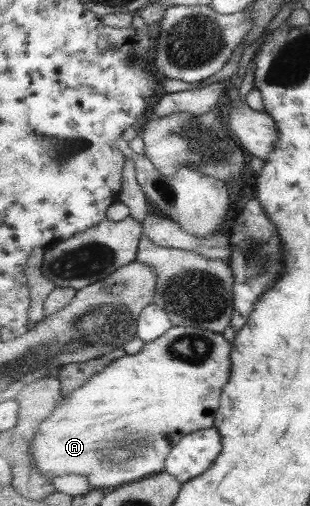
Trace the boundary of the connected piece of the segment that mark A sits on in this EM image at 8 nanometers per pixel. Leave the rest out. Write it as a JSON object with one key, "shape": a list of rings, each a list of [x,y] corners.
{"shape":[[[174,326],[170,331],[157,341],[147,343],[146,349],[137,355],[127,355],[119,359],[110,367],[93,377],[83,388],[77,389],[71,393],[71,396],[64,396],[61,400],[61,405],[57,410],[53,411],[51,417],[43,423],[41,430],[37,432],[37,437],[33,440],[32,455],[34,456],[34,463],[41,473],[45,473],[50,479],[55,477],[67,477],[67,475],[85,475],[89,477],[91,485],[95,489],[108,489],[114,490],[138,482],[141,479],[146,479],[149,476],[157,475],[166,471],[167,461],[170,460],[171,453],[182,442],[182,439],[202,429],[209,429],[216,427],[216,419],[219,416],[219,410],[222,407],[222,401],[227,385],[230,385],[234,361],[234,343],[229,343],[221,333],[210,331],[205,328],[193,328],[186,326]]]}

